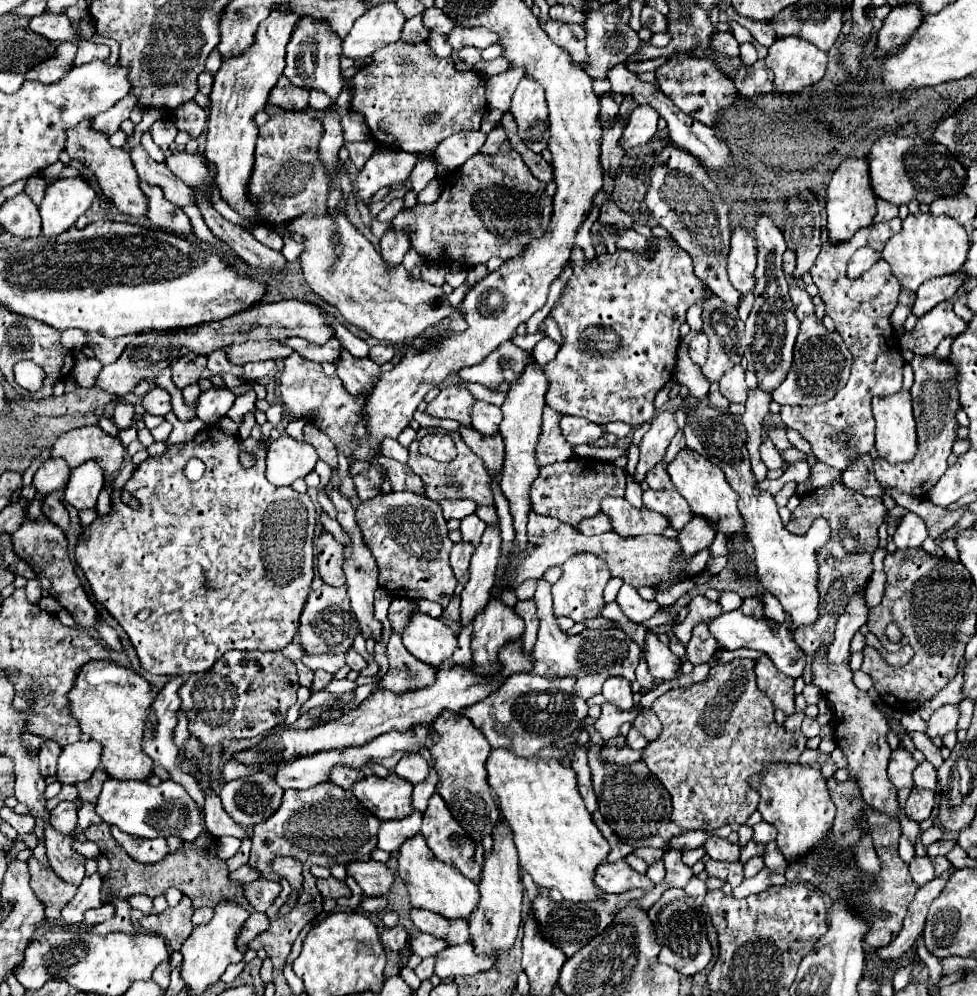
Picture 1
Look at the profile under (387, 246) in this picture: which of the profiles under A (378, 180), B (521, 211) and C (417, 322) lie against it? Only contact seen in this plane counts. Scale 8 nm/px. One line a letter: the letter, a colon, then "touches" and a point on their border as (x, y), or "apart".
A: apart
B: touches (405, 232)
C: touches (384, 260)

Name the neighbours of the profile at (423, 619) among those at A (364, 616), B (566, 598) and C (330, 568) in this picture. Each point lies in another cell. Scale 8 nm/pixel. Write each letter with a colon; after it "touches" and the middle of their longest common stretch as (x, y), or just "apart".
A: apart
B: apart
C: apart

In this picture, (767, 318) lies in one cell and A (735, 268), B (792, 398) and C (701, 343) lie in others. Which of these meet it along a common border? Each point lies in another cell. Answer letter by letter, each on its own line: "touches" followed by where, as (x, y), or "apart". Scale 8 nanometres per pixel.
A: touches (756, 259)
B: touches (796, 336)
C: apart

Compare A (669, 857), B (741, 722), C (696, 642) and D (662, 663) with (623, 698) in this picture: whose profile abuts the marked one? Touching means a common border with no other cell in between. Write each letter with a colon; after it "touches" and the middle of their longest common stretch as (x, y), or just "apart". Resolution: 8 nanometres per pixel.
A: apart
B: apart
C: apart
D: apart

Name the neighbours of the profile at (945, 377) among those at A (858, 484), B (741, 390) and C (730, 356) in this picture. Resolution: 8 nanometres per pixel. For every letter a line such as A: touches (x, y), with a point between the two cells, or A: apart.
A: touches (876, 478)
B: apart
C: apart

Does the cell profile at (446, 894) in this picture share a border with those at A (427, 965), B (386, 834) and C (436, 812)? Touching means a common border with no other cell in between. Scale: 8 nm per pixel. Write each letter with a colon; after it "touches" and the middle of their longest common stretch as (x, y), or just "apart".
A: apart
B: touches (407, 839)
C: touches (441, 860)

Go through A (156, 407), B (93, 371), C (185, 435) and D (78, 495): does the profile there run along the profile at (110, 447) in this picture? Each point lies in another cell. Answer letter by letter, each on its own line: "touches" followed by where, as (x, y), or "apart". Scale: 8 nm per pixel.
A: apart
B: apart
C: apart
D: touches (96, 463)

